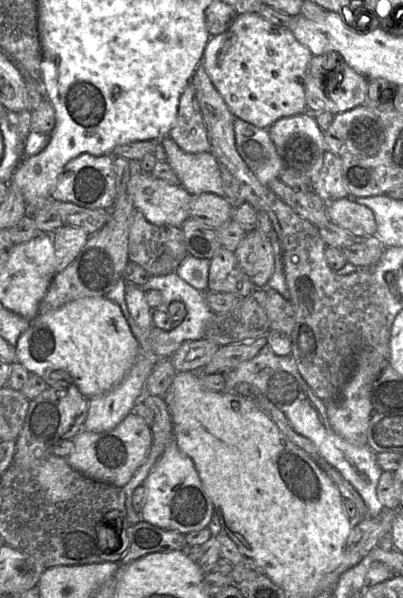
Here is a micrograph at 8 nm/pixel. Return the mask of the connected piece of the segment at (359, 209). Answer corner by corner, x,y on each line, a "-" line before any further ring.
344,197
326,203
329,219
355,237
369,237
377,230
373,211
365,205
355,202
351,197

